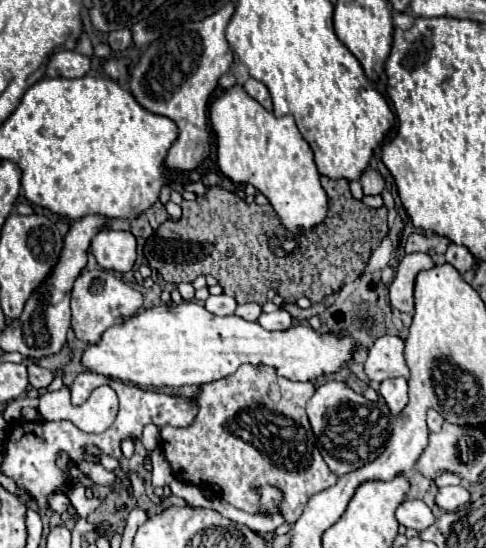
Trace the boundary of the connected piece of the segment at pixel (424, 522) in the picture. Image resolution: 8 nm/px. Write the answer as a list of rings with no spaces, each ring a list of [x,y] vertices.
[[[403,500],[395,510],[395,518],[405,528],[415,528],[419,532],[435,522],[431,508],[421,500]]]

